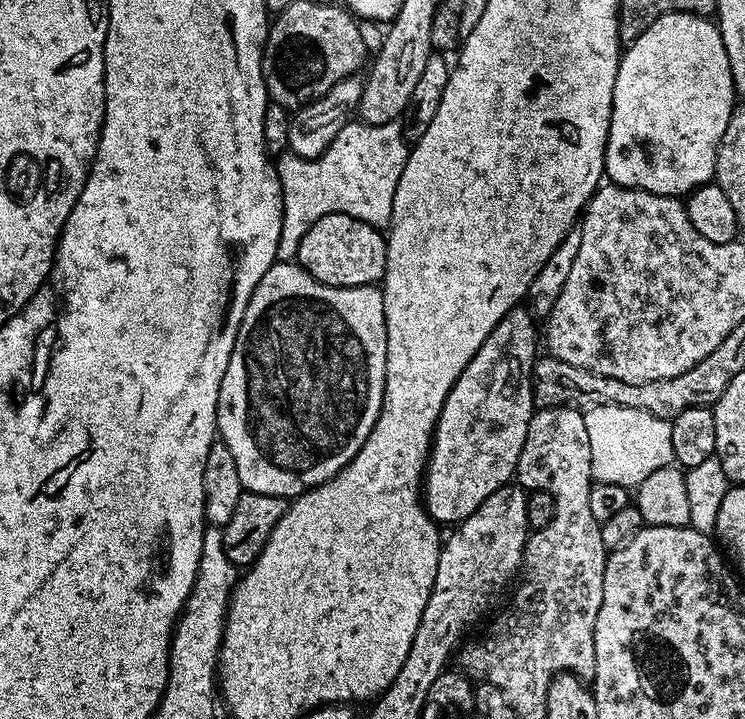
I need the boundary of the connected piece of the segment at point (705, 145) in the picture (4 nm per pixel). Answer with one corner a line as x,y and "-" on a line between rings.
667,12
662,14
639,38
631,41
623,49
618,66
618,74
614,82
614,98
612,99
612,121
608,127
608,145
604,155
604,171
607,179
613,184
621,184
623,188
641,188
659,196
683,197
703,184
709,183
710,176
704,172
692,172
695,164
715,165
716,151
720,145
720,48
724,43
720,37
719,27
711,19
695,16
693,12

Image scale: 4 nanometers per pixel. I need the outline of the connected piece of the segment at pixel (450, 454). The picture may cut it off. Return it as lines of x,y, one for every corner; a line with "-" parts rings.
527,307
511,308
494,326
494,330
482,342
474,358
462,370
458,382
450,390
442,406
442,414
432,436
432,450
428,453
428,467
422,485
422,499
429,516
437,525
455,526
466,519
494,490
505,487
516,475
518,454
522,454
522,442
526,442
528,427
532,421
532,366
538,359
536,352
536,324

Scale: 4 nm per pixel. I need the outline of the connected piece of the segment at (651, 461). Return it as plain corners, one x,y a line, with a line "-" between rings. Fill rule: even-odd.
594,406
584,412
584,421
586,434
590,434
590,466
595,482
613,483
632,490
650,478
654,470
662,470
673,463
671,423
646,410
626,406

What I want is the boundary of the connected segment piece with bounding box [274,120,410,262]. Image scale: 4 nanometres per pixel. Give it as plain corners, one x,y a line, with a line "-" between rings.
401,121
360,126
352,144
356,148
333,146
313,160
284,154
275,161
282,190
282,234
278,234
277,261
295,261
302,234
326,214
350,214
381,230
391,225
394,190
398,190
398,178
402,178
402,166
410,151

